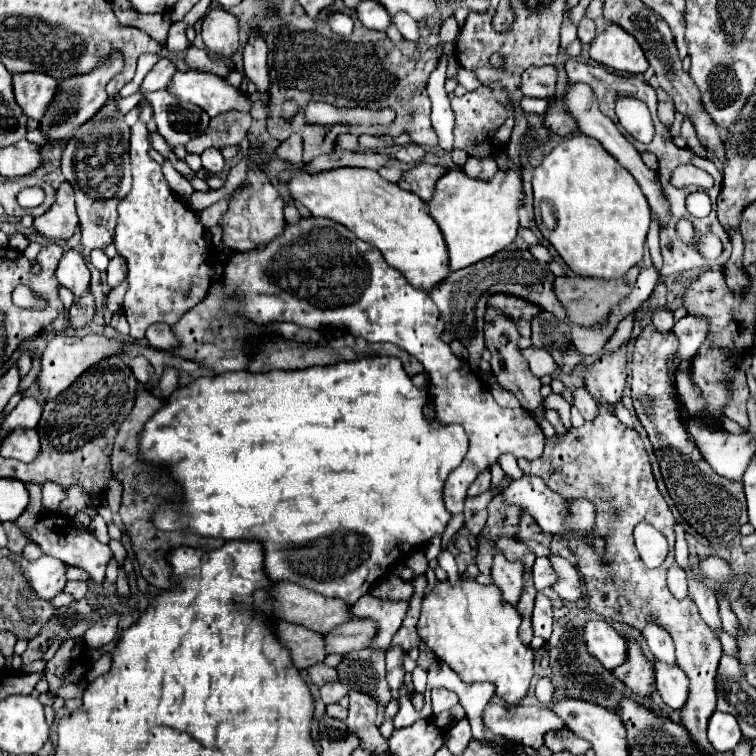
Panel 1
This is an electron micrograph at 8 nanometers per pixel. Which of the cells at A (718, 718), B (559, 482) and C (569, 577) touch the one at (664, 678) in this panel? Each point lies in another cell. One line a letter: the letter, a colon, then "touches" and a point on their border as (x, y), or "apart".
A: apart
B: touches (688, 683)
C: apart

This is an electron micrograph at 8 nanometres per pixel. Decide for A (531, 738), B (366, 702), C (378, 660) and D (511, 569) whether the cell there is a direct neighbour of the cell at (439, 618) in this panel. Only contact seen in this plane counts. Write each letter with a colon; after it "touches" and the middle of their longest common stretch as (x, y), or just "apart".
A: touches (512, 707)
B: apart
C: apart
D: touches (501, 595)

